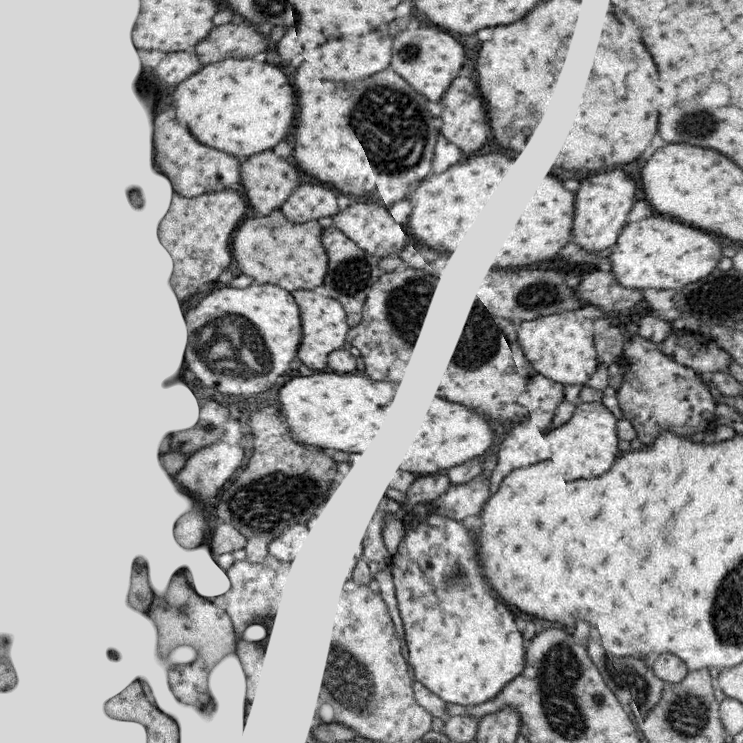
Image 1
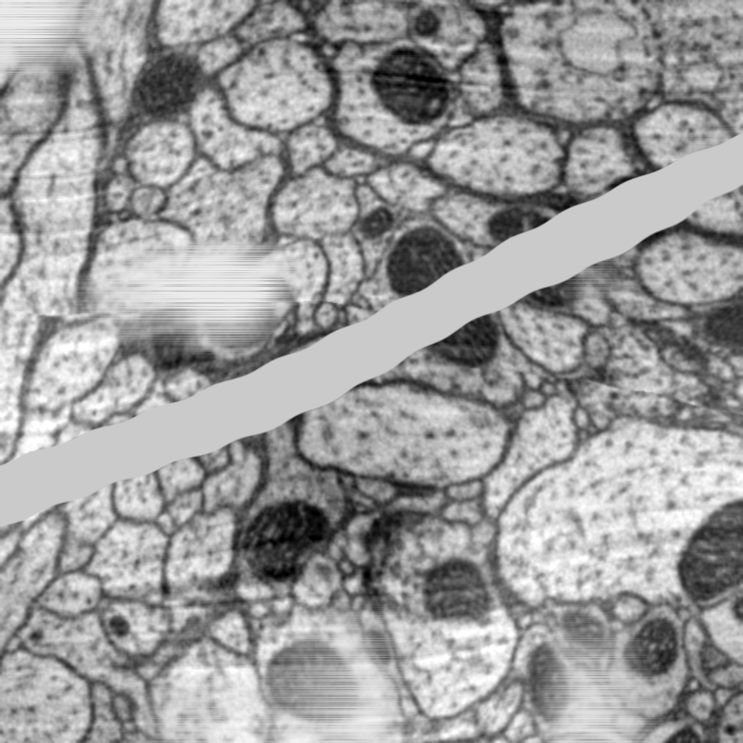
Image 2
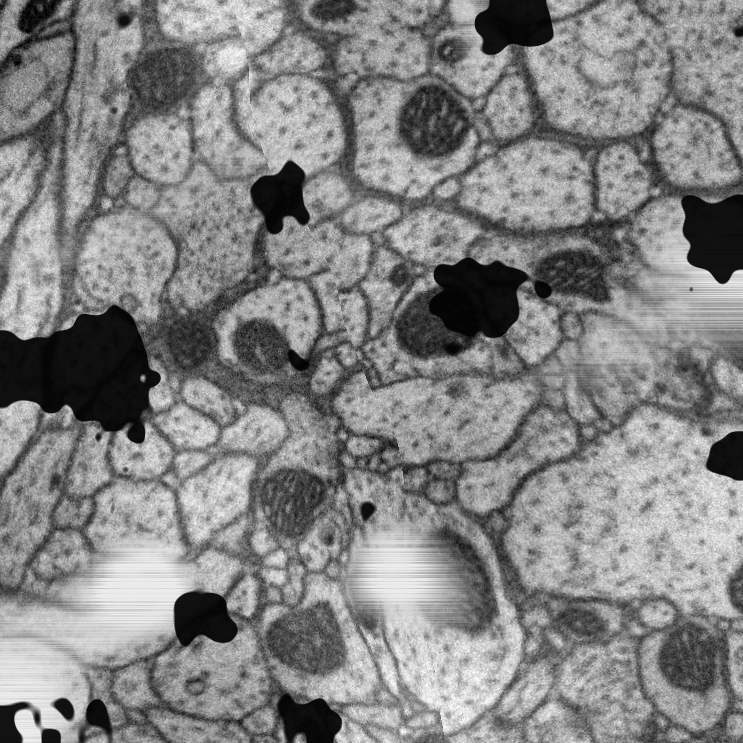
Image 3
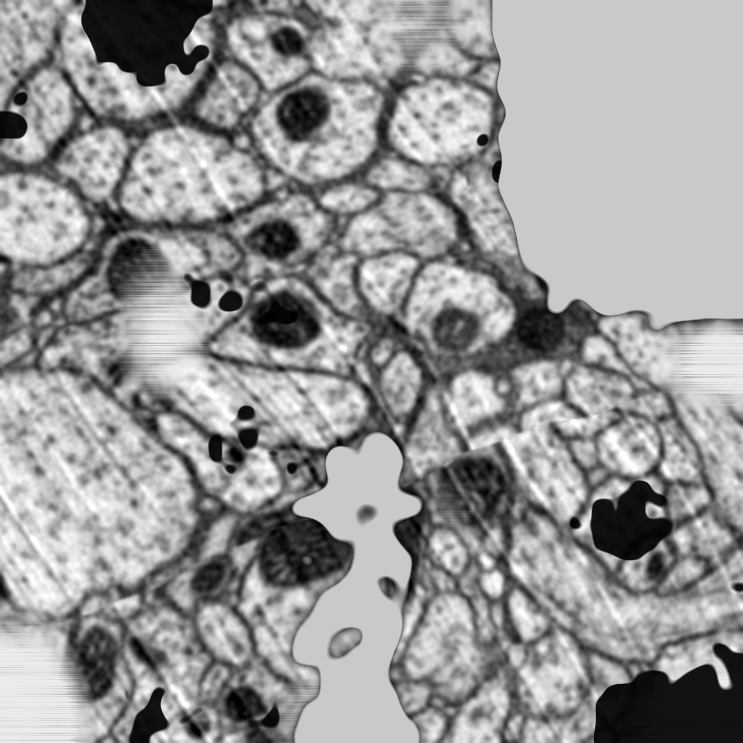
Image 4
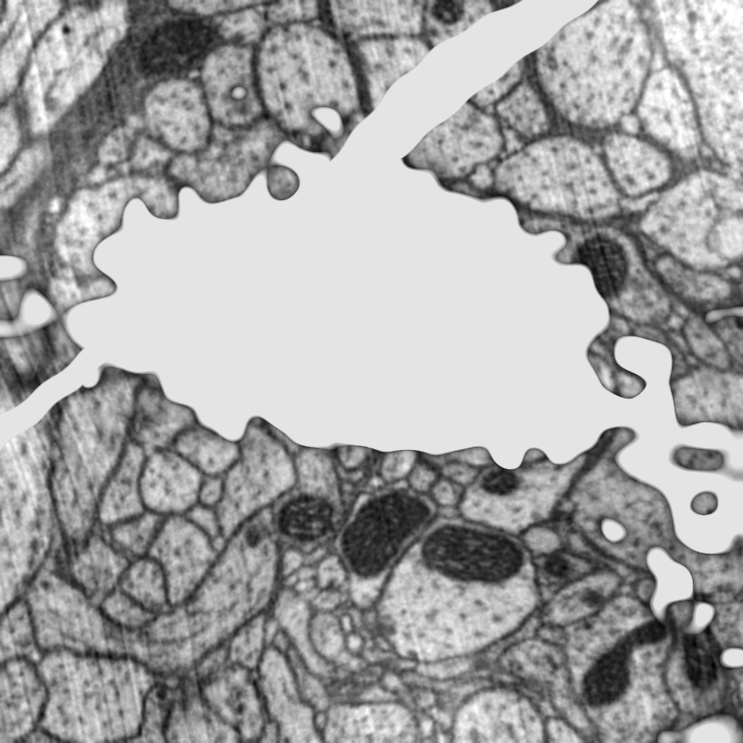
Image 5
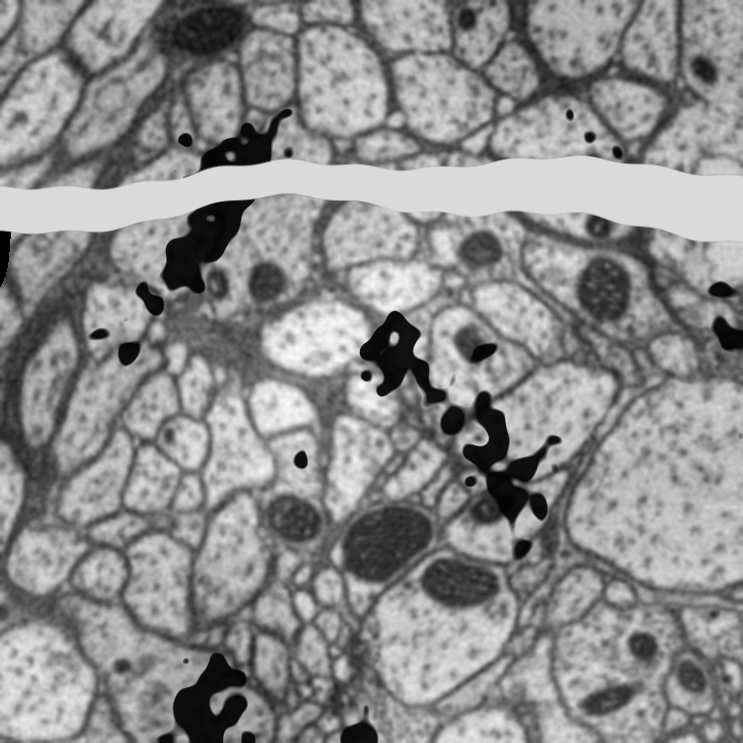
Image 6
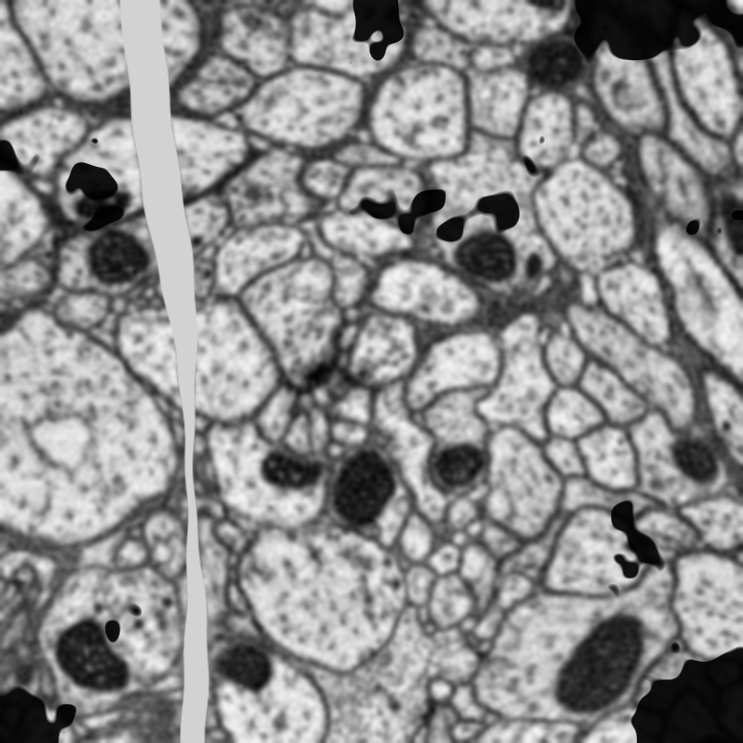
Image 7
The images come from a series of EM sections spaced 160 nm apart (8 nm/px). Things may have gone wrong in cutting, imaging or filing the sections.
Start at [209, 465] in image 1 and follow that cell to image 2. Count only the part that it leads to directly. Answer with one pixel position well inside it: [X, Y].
[238, 487]

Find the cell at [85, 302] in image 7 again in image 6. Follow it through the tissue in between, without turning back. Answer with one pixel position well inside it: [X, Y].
[679, 355]

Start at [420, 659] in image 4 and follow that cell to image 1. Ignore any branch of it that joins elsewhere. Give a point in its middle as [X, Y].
[344, 662]

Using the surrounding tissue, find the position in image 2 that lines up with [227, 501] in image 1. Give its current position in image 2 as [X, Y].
[246, 548]

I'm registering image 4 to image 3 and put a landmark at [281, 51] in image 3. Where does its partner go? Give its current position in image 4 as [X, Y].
[475, 58]

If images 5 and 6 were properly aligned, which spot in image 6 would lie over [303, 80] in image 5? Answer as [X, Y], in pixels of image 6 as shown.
[326, 86]

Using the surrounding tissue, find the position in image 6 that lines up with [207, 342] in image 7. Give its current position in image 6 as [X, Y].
[558, 397]

